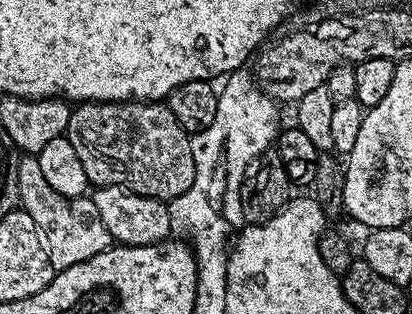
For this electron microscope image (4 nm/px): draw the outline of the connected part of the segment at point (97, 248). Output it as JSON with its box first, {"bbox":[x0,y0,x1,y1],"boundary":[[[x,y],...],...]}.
{"bbox":[18,154,114,269],"boundary":[[[24,154],[18,162],[18,194],[19,207],[30,218],[34,218],[34,226],[38,226],[40,239],[44,241],[44,249],[53,269],[69,268],[78,262],[86,262],[94,258],[94,254],[102,254],[113,247],[114,241],[110,230],[106,230],[102,217],[98,214],[98,206],[87,196],[63,196],[46,183],[42,174],[42,166],[38,166],[38,155]]]}

